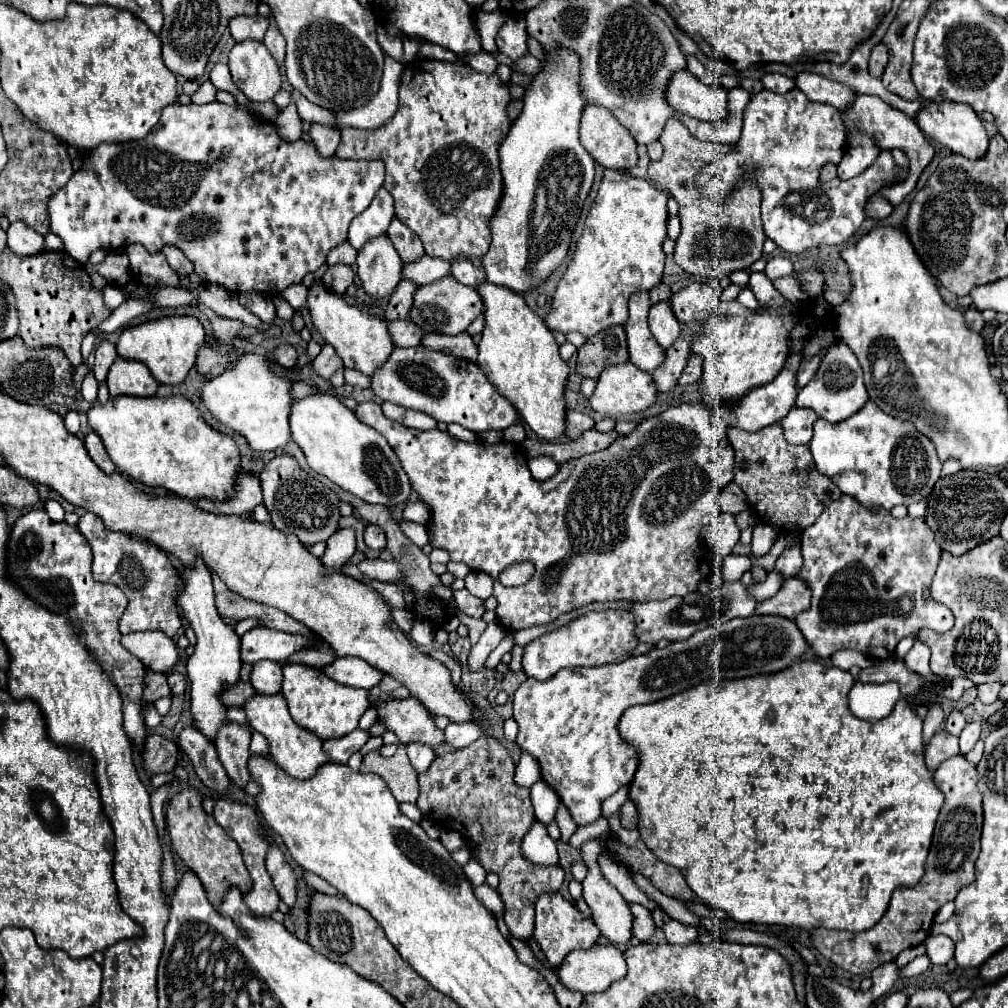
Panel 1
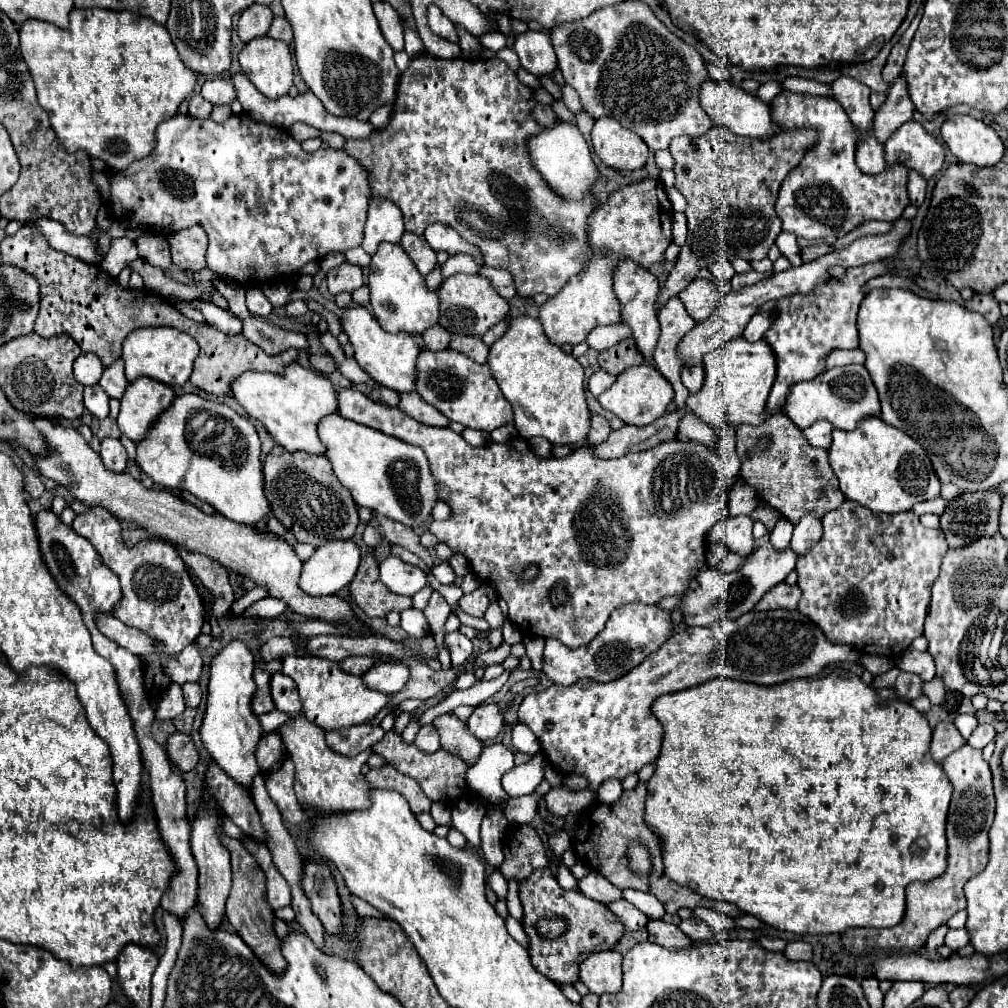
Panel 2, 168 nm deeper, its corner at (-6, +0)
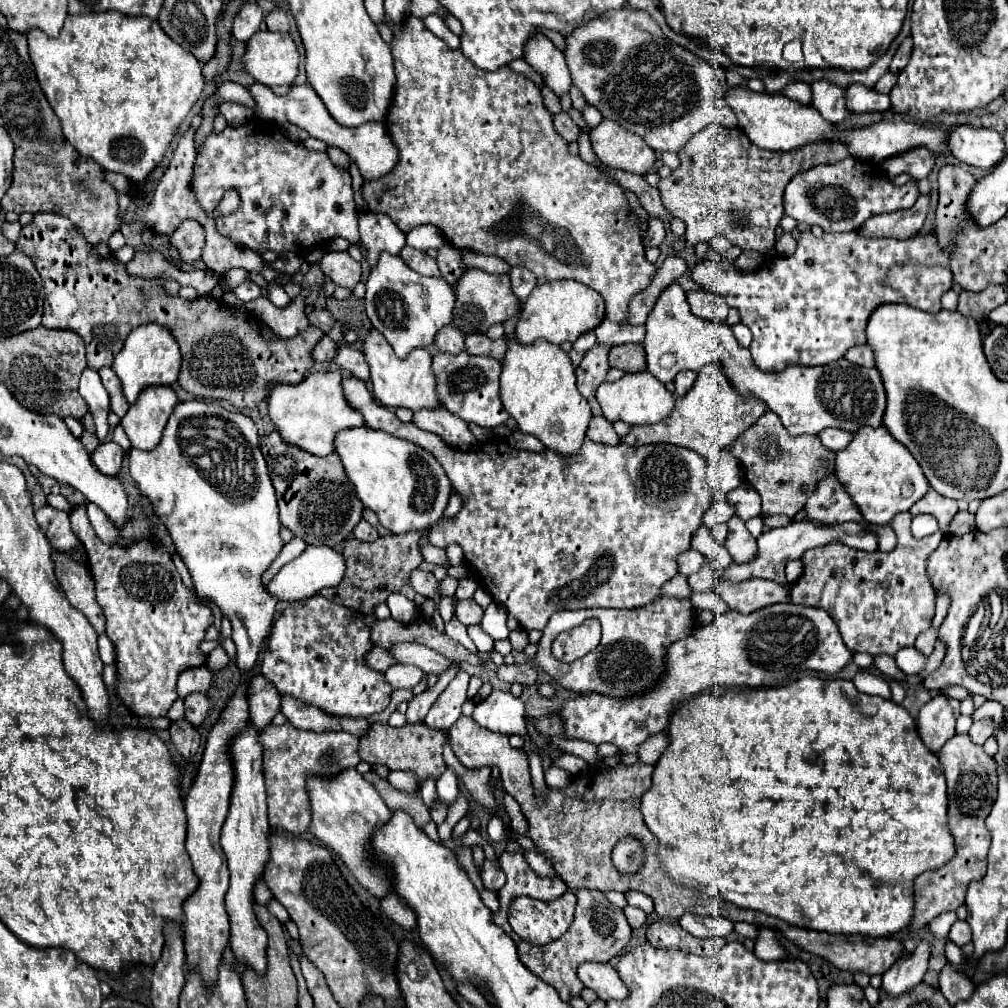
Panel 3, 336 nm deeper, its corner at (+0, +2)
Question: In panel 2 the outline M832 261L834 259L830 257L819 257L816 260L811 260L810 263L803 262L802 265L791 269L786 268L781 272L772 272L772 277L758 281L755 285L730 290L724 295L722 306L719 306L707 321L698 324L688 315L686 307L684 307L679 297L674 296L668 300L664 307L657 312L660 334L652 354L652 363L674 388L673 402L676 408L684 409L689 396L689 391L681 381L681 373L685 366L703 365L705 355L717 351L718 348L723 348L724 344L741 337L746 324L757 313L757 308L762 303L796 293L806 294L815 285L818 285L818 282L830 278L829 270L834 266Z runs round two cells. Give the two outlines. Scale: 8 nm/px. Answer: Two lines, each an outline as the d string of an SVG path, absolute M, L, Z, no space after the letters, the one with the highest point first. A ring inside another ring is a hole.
M819 257L811 260L810 263L803 262L802 265L792 267L781 272L772 272L770 278L758 281L755 285L742 287L738 290L730 290L724 295L722 306L707 321L696 324L694 328L678 344L678 354L681 354L685 360L686 366L703 365L703 358L708 353L723 348L723 345L729 343L735 338L741 337L742 331L746 328L746 324L757 313L757 308L762 303L779 299L796 293L806 294L818 285L818 282L825 281L830 278L829 270L834 266L834 259L830 257Z
M674 296L658 312L660 334L652 354L653 364L674 388L676 408L685 408L689 391L681 381L686 363L678 354L678 344L696 326L679 297Z

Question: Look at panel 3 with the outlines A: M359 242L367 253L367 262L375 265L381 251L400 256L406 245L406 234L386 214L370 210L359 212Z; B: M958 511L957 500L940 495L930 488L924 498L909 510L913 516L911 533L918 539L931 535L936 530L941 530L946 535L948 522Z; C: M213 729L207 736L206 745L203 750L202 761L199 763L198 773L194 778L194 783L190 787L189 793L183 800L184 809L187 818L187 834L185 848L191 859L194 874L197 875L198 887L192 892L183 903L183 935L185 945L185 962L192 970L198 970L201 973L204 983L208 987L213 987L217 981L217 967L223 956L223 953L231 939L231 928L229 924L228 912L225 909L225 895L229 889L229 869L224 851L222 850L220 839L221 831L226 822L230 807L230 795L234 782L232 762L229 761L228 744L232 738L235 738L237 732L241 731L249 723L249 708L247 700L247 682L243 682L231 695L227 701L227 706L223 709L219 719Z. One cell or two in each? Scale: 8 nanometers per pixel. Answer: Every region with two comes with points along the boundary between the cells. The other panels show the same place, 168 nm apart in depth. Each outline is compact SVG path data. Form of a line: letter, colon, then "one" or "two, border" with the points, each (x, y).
A: one
B: two, border (913, 516), (920, 513), (929, 513), (936, 520), (939, 529)
C: one

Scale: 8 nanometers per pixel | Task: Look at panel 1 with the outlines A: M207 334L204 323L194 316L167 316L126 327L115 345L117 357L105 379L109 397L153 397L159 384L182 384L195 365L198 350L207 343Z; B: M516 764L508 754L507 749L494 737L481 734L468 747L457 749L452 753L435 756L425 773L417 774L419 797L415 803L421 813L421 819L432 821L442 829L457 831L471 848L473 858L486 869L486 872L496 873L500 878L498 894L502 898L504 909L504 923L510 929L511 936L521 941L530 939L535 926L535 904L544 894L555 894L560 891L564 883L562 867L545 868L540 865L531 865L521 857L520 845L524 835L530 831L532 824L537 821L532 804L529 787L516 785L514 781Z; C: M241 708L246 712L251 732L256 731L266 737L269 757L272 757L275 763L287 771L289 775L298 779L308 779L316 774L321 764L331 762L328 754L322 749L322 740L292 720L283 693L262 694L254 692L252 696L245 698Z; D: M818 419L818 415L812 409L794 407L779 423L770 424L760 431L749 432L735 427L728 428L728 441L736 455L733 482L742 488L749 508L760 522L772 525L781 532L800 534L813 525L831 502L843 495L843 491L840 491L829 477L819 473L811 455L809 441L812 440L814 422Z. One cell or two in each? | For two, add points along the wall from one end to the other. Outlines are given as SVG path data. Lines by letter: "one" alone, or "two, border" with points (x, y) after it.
A: two, border (117, 355), (120, 354), (126, 358), (139, 360), (158, 384)
B: one
C: one
D: two, border (779, 421), (782, 434), (790, 443), (808, 444)

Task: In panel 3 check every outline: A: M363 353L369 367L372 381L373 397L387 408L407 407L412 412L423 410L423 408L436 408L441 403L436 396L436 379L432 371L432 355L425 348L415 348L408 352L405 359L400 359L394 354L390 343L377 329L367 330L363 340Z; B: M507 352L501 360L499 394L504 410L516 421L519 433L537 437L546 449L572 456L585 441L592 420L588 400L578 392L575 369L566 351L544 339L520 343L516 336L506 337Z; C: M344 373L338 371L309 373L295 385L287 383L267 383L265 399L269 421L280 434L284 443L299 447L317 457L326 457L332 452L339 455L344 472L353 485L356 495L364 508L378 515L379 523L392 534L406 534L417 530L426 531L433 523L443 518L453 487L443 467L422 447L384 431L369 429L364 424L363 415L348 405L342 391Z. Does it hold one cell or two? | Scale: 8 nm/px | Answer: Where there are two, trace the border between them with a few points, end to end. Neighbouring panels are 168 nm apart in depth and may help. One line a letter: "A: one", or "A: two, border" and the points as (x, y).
A: one
B: one
C: two, border (364, 426), (352, 426), (341, 429), (333, 439), (334, 451)

